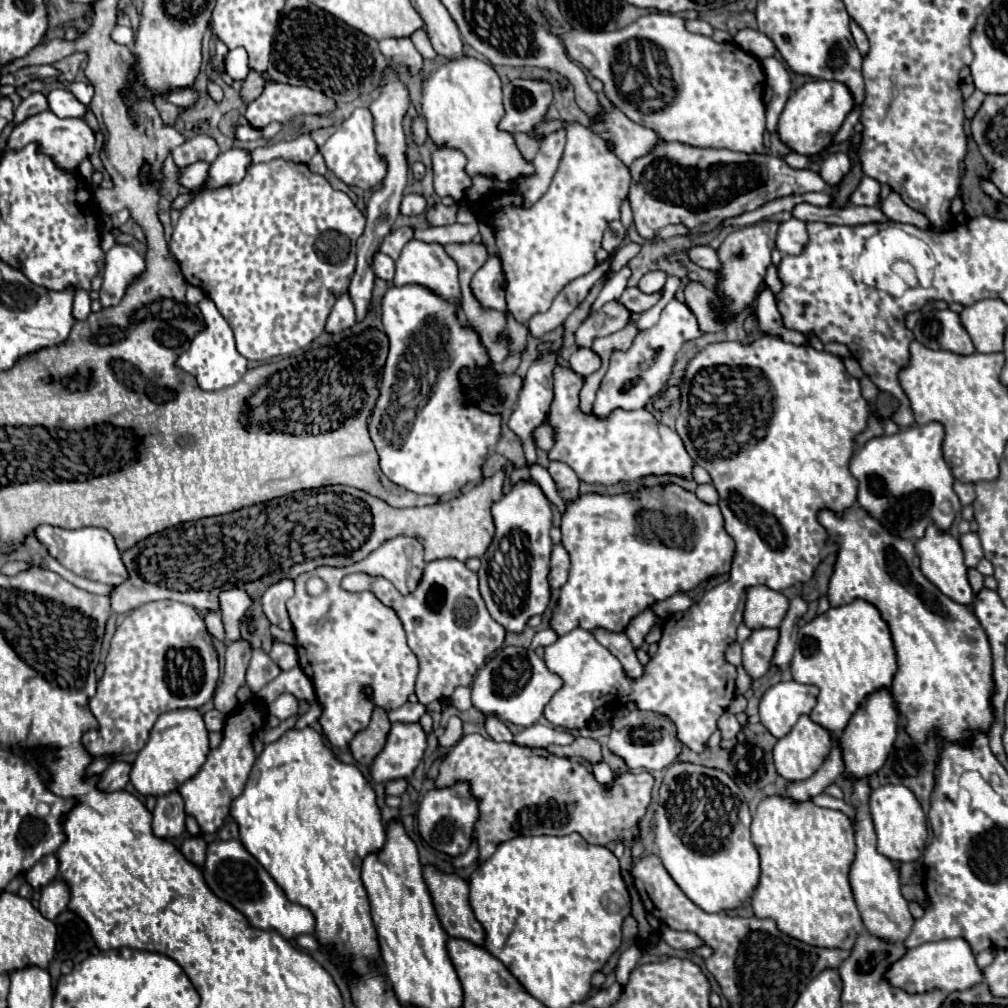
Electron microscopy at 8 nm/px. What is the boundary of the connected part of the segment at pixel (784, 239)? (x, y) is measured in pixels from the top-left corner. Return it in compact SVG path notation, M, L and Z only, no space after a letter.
M790 217L788 221L782 221L778 225L778 235L776 235L776 247L784 253L784 255L798 255L804 245L808 241L808 231L806 231L806 223Z

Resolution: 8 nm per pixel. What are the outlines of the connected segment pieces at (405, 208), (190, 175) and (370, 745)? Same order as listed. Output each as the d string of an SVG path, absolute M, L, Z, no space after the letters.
M404 195L402 199L402 207L400 213L404 215L420 215L426 211L426 199L422 195Z
M188 165L184 169L178 169L178 185L184 187L196 187L206 179L208 165Z
M374 709L370 725L364 731L360 731L350 743L350 751L354 759L362 765L370 765L376 759L376 755L384 749L388 733L390 733L390 721L386 711Z

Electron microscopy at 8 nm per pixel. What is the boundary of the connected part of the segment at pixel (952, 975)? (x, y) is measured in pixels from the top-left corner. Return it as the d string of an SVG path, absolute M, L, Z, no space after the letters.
M944 939L944 941L932 941L920 947L908 949L904 957L900 957L896 963L892 963L886 969L884 979L892 987L904 989L906 993L926 993L932 989L952 993L952 991L964 991L964 989L970 989L972 985L982 983L982 971L978 969L974 961L974 953L964 939Z

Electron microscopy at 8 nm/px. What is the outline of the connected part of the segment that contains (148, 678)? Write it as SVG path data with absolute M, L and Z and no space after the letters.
M154 601L134 609L116 629L110 651L106 657L106 671L98 683L96 695L90 699L90 711L100 723L98 731L84 733L84 747L90 755L110 753L136 753L148 743L148 733L162 713L176 709L198 709L208 703L218 683L218 653L212 645L212 637L196 609L178 601Z

